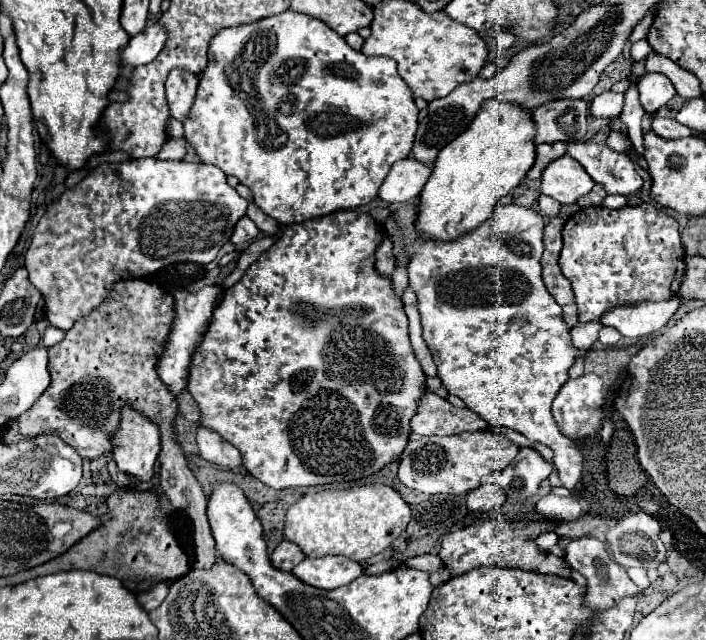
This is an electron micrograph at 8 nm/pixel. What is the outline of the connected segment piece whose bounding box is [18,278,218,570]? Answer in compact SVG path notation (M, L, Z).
M144 278L116 282L102 306L86 318L80 318L66 332L66 338L60 344L48 348L48 372L52 382L36 404L18 418L18 422L24 438L58 434L58 438L88 460L112 454L112 436L120 426L124 404L130 404L150 422L160 426L160 486L172 506L176 510L184 510L192 518L196 546L194 568L206 570L208 566L214 566L214 560L218 560L216 542L206 520L208 500L200 482L188 468L182 446L174 434L172 422L178 414L178 402L156 374L156 364L160 354L164 354L172 322L174 296L170 292Z

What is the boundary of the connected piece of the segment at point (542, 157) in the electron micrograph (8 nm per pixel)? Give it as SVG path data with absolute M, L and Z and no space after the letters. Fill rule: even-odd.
M552 142L552 144L538 144L536 146L536 162L534 166L528 170L528 178L538 180L542 170L556 158L560 158L566 152L566 142Z

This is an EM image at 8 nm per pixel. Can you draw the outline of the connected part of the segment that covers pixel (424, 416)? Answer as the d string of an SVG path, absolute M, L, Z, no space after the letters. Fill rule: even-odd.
M424 388L418 410L410 420L410 428L414 434L422 436L452 436L460 432L486 430L488 422L478 418L472 410L456 408L446 398L440 398L438 394Z

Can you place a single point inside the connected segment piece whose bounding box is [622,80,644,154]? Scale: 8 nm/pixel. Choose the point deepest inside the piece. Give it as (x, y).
(633, 112)

